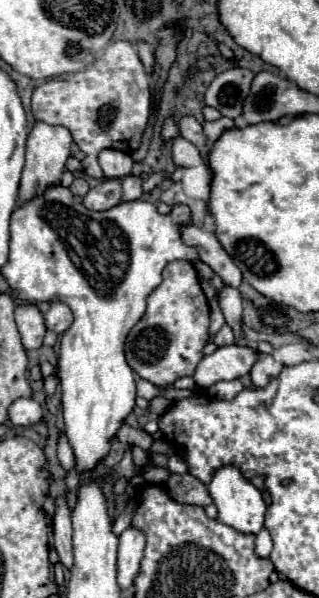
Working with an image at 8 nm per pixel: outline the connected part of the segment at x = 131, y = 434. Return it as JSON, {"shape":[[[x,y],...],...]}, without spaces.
{"shape":[[[122,423],[122,427],[118,429],[118,433],[116,433],[114,437],[116,437],[118,441],[122,441],[122,443],[142,447],[144,451],[150,451],[150,445],[152,445],[152,437],[150,437],[146,431],[134,429],[134,427],[130,427],[128,423]]]}

